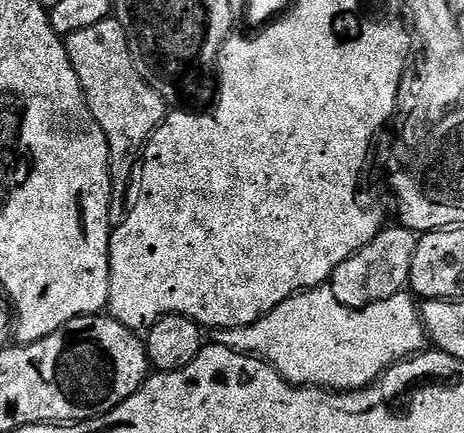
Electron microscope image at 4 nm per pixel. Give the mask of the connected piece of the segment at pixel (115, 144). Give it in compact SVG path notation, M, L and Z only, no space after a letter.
M110 16L91 28L68 35L64 39L71 68L79 76L83 96L91 116L103 128L109 145L109 172L113 176L113 197L121 200L125 193L130 193L129 177L134 177L135 163L142 157L143 151L153 133L167 117L167 103L152 90L139 76L129 51L127 32L116 17Z

